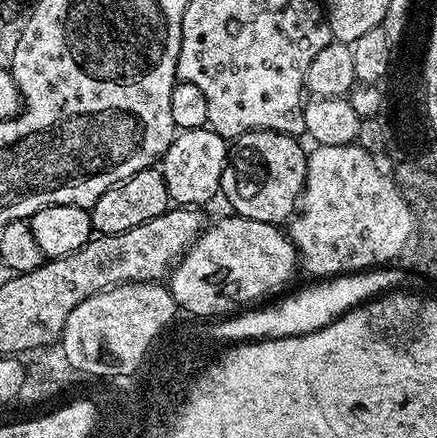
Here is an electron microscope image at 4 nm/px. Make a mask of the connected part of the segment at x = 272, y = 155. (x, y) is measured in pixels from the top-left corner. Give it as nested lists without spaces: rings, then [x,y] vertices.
[[[247,132],[235,137],[220,179],[220,192],[235,215],[277,226],[291,221],[308,178],[308,158],[300,143],[284,132]]]

